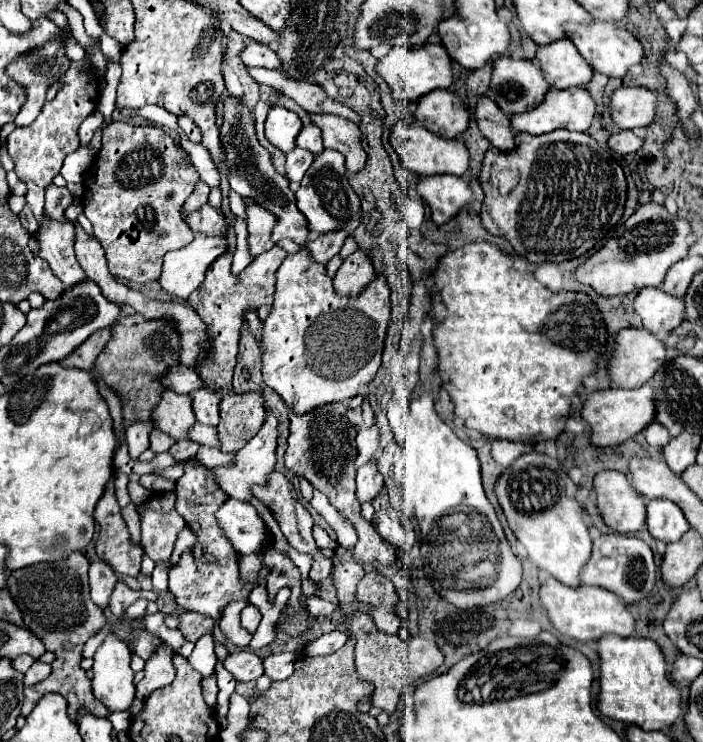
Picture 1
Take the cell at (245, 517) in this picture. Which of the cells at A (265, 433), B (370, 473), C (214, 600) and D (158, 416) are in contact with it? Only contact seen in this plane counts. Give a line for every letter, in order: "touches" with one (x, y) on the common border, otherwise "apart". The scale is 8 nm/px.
A: touches (238, 499)
B: apart
C: touches (222, 530)
D: apart

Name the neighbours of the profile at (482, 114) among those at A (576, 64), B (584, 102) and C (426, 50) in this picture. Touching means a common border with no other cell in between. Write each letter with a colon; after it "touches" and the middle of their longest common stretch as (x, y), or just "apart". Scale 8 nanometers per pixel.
A: apart
B: touches (510, 125)
C: apart

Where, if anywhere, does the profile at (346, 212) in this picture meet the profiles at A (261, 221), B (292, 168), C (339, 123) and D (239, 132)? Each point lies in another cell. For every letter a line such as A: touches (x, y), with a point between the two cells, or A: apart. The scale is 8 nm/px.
A: apart
B: touches (307, 169)
C: touches (341, 154)
D: touches (303, 215)

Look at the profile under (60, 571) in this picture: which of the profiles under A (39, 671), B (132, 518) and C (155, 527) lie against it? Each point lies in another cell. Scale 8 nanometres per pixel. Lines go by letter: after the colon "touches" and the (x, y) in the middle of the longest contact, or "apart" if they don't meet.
A: touches (43, 679)
B: apart
C: apart

